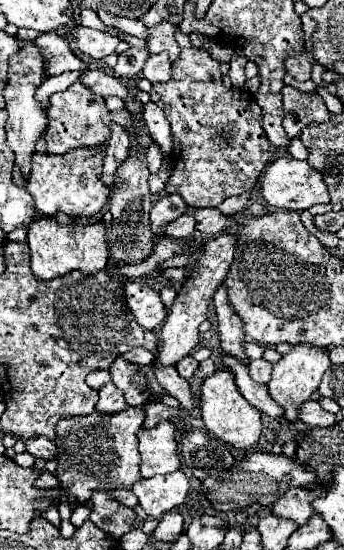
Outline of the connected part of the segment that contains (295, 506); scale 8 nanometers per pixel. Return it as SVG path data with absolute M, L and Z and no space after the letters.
M289 488L273 506L271 512L289 518L297 524L305 524L313 516L313 500L325 494L323 490L303 490L303 488Z

